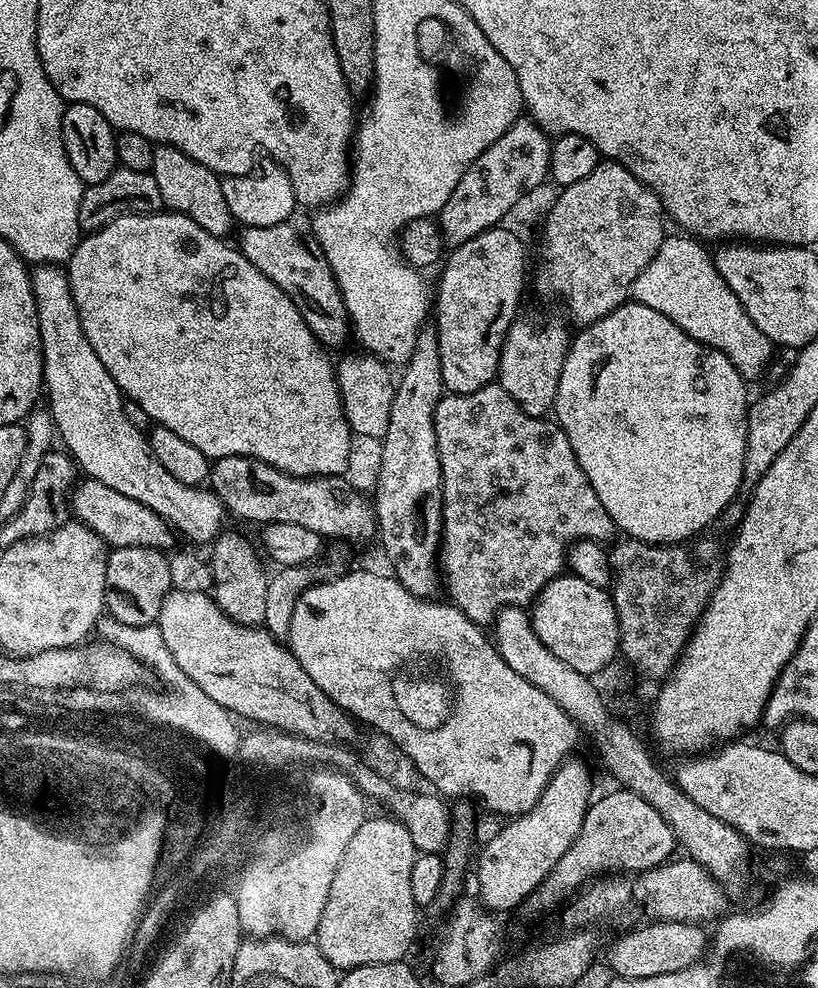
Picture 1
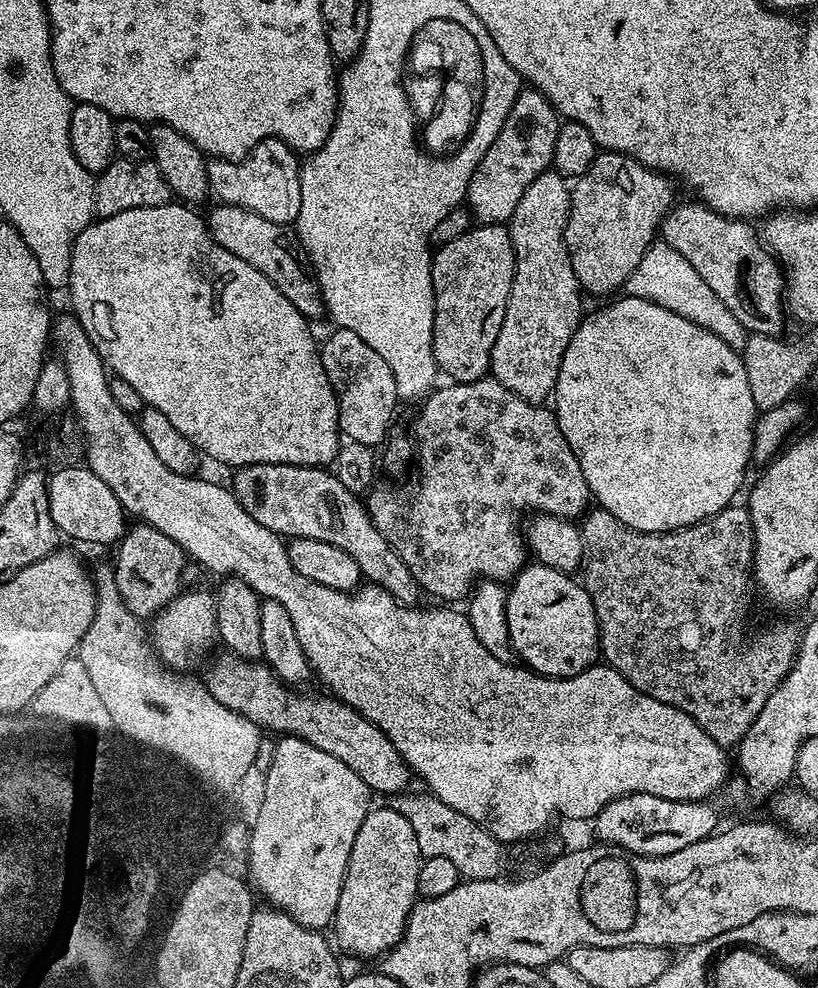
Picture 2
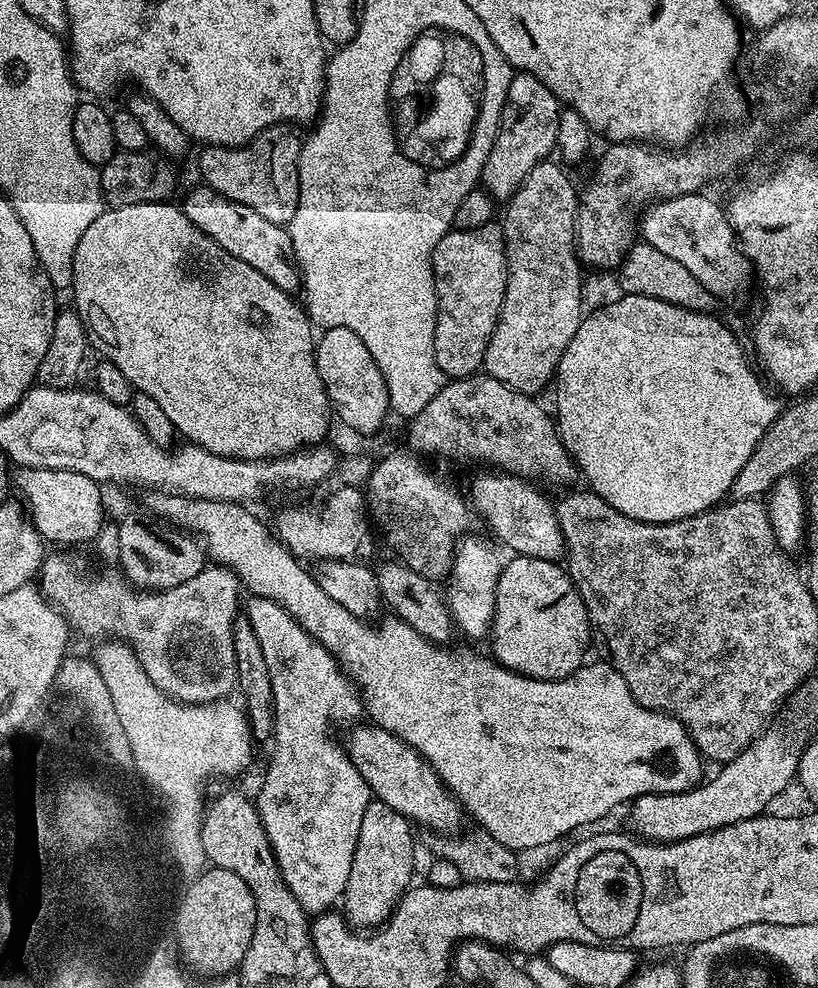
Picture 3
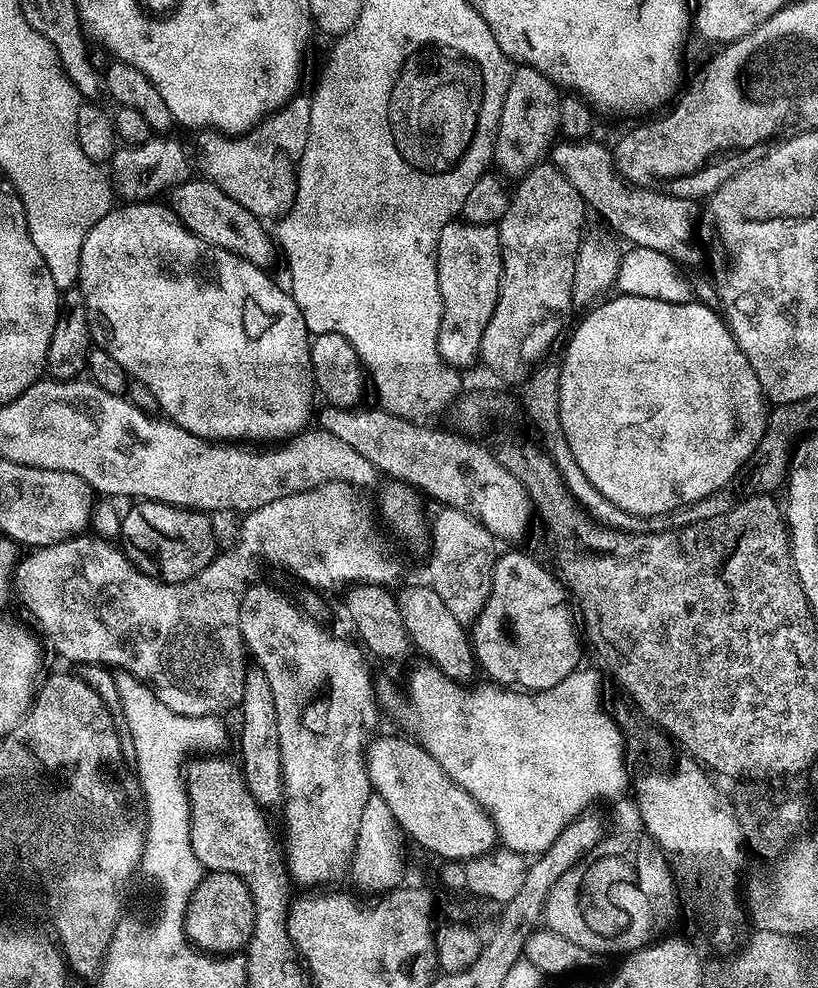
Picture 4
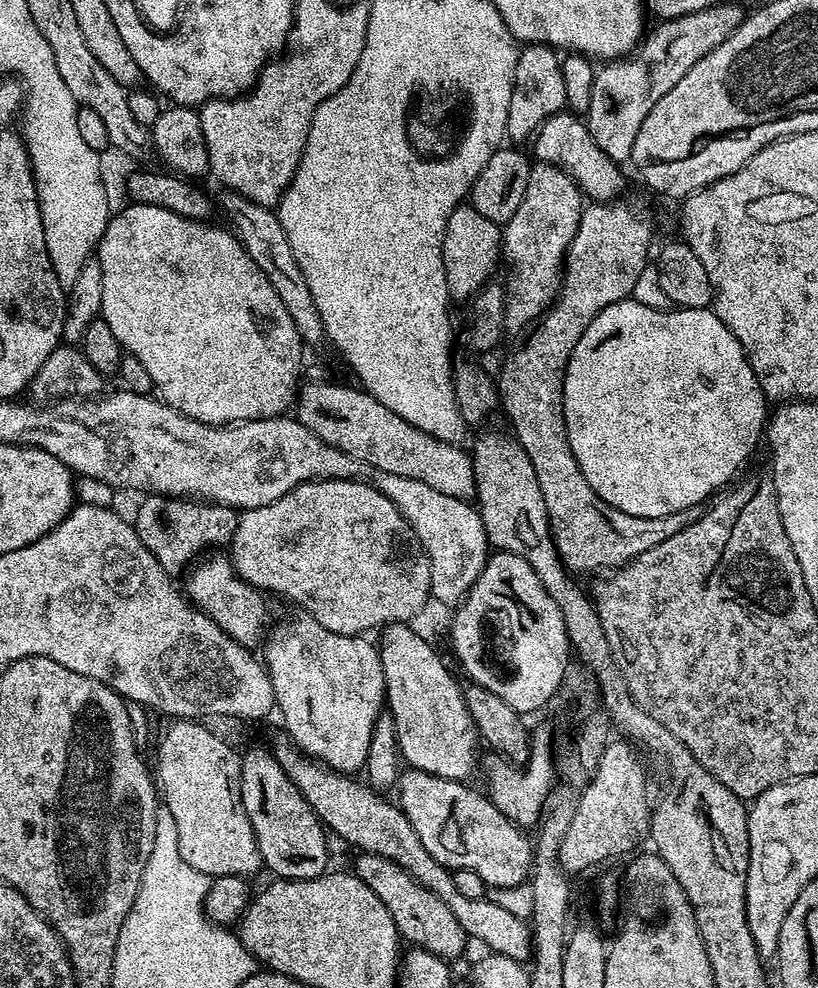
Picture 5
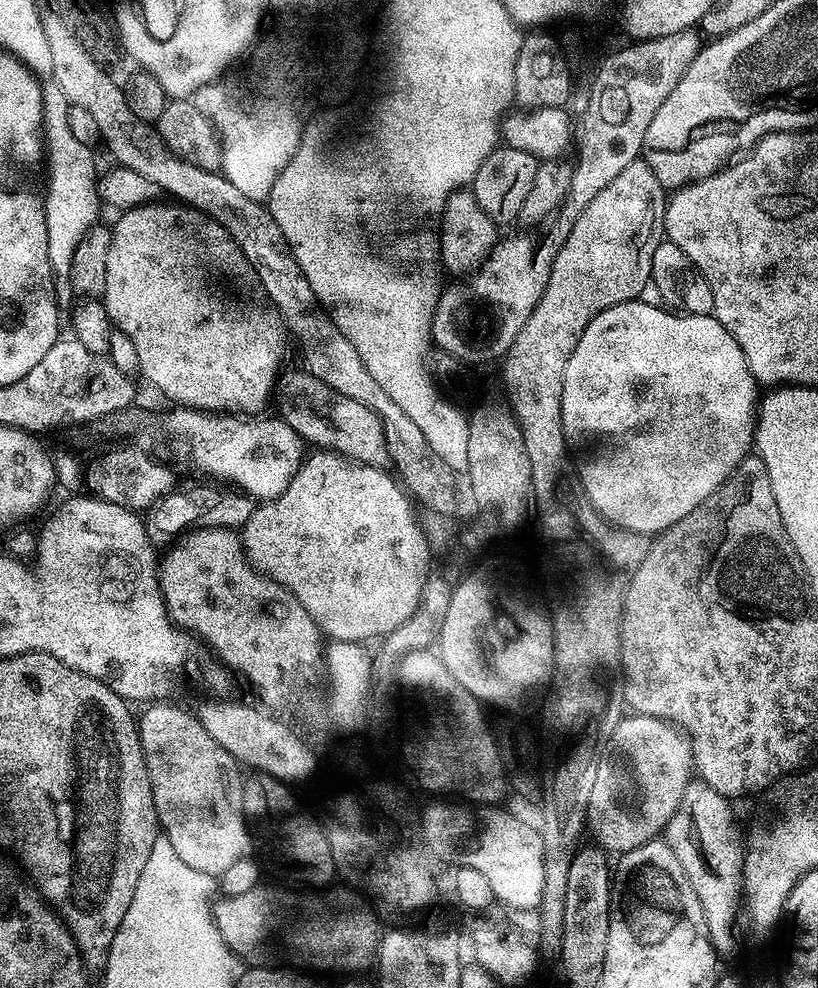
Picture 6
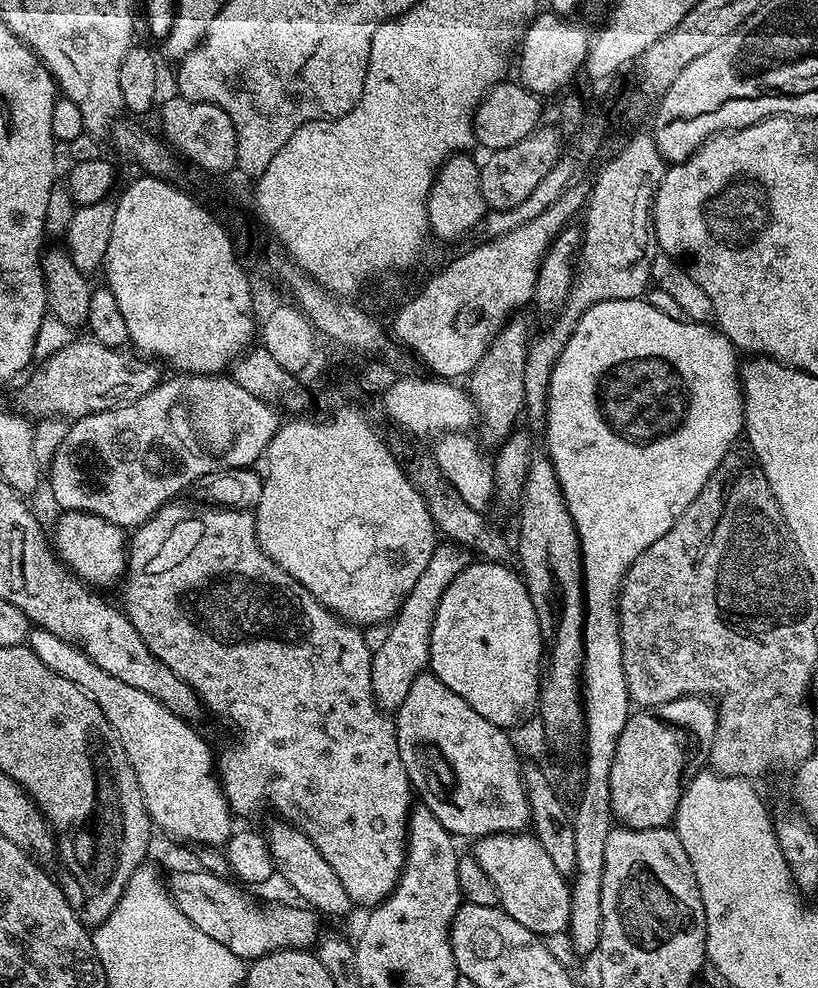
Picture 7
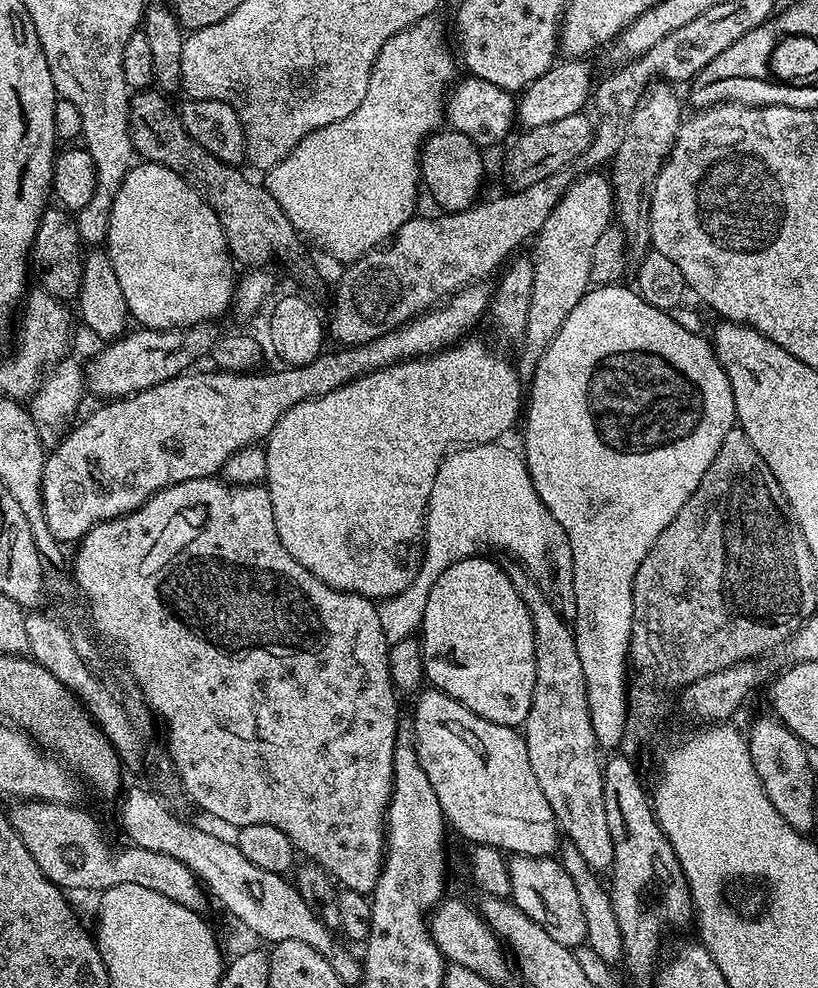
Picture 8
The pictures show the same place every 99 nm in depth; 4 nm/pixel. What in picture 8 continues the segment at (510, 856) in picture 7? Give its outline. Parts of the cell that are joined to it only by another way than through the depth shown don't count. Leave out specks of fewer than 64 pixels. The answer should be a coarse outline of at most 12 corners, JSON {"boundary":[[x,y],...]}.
{"boundary":[[552,856],[507,861],[510,899],[554,942],[576,949],[586,919]]}

